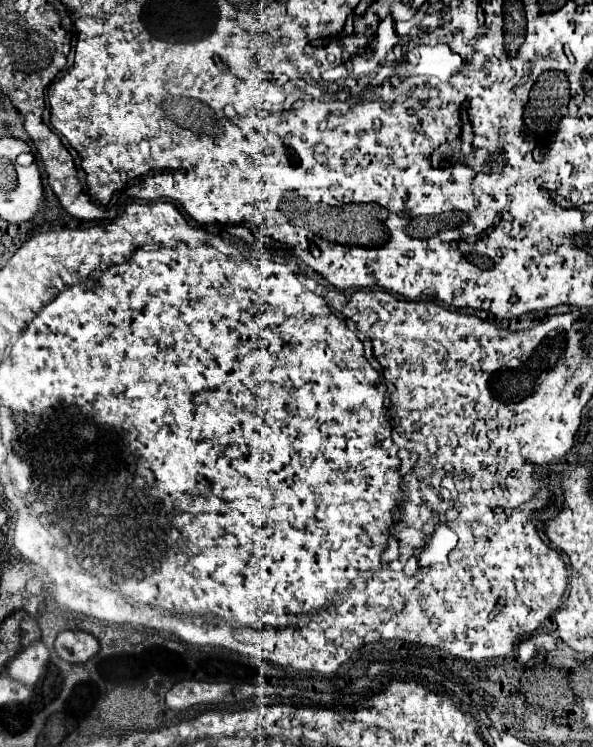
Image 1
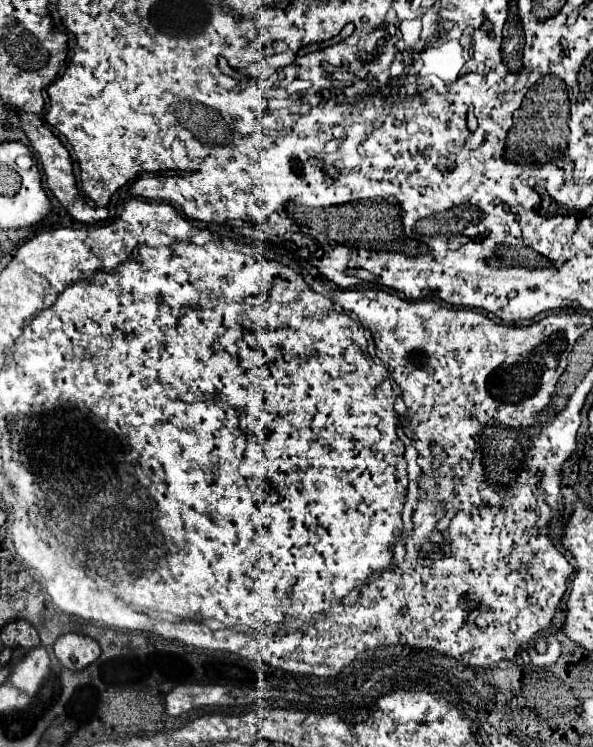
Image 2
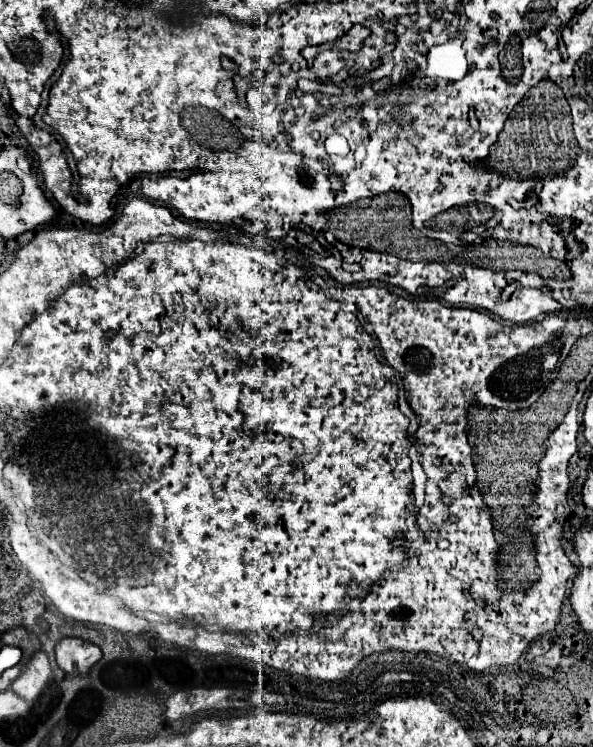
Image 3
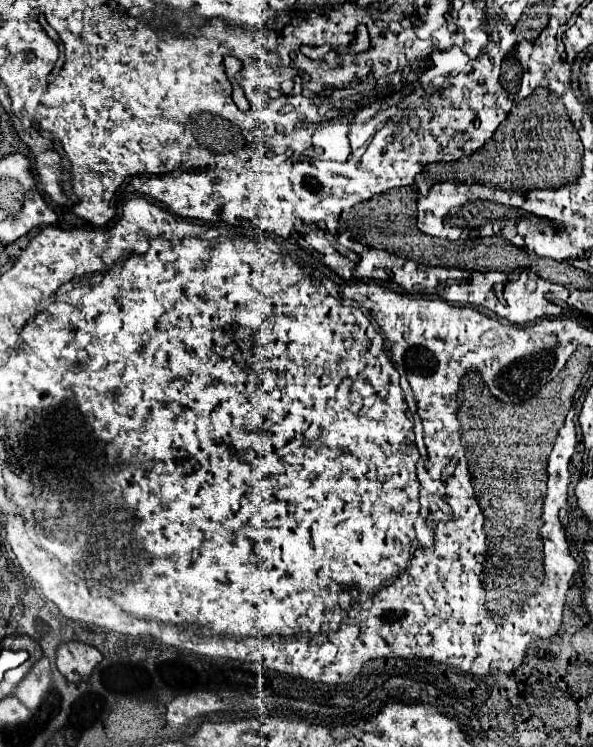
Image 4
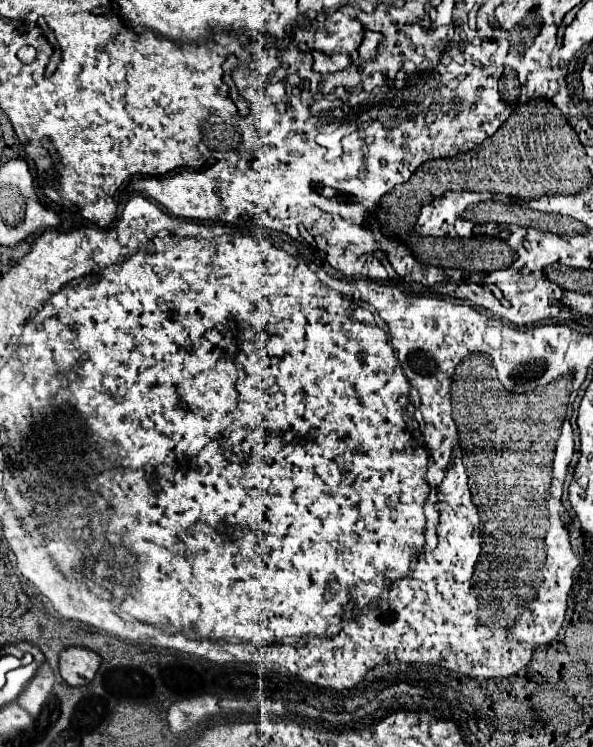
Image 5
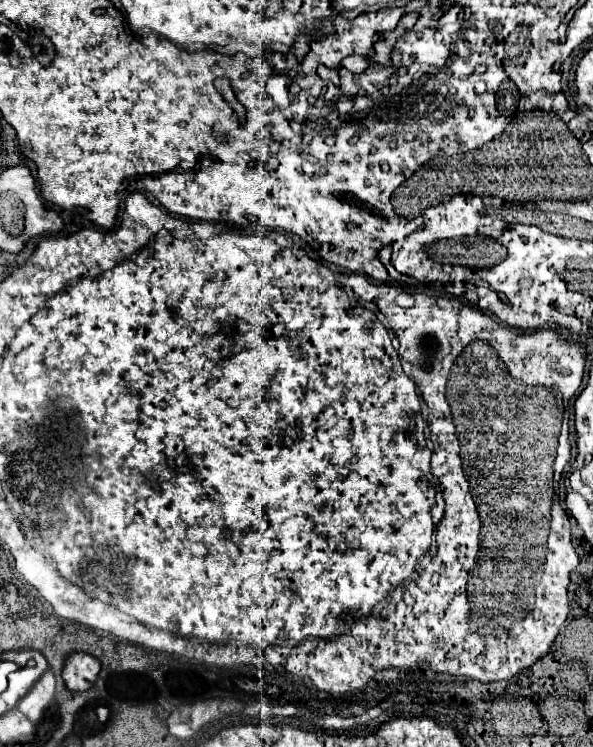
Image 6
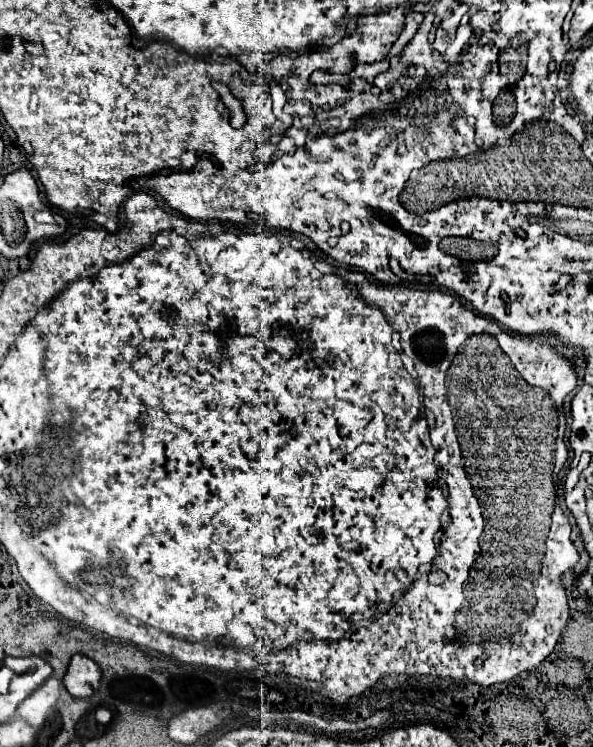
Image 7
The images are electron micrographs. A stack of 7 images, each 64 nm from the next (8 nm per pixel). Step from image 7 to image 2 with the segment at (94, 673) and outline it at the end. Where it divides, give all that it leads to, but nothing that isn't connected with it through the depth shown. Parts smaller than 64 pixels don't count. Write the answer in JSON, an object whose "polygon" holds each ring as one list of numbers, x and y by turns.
{"polygon":[[64,634,56,640,54,654,64,668,78,672,100,658,100,646,96,640,82,634]]}

